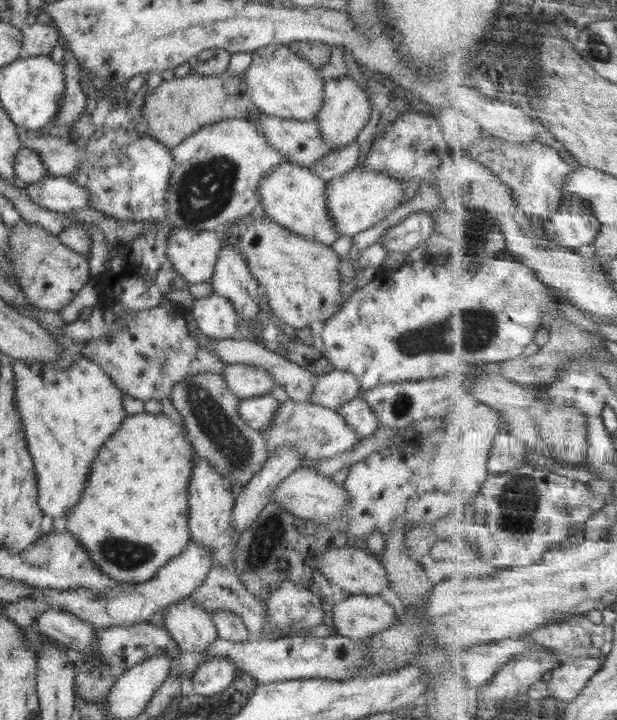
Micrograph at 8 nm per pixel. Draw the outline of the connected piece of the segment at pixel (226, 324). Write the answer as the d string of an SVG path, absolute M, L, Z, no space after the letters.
M212 293L195 300L192 311L198 330L208 337L225 339L238 336L240 320L234 305L223 296Z

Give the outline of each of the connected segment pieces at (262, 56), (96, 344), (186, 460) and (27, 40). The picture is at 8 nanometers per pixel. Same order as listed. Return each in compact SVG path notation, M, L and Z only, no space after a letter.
M270 44L252 52L252 60L243 82L247 95L259 110L283 119L306 121L314 119L323 103L324 81L307 60L282 44Z
M163 300L156 308L147 308L140 312L123 312L116 316L114 327L110 329L108 339L90 339L84 341L80 354L88 360L94 361L114 382L116 388L130 398L142 400L172 400L174 384L186 380L187 376L200 373L222 375L223 370L228 366L219 359L219 356L207 346L199 344L189 331L185 317L179 312L180 304Z
M145 411L127 415L118 431L106 440L94 458L80 500L57 522L57 528L73 534L95 566L114 580L134 583L150 580L161 566L178 556L191 540L186 492L196 452L192 444L186 443L181 427L164 413Z
M34 23L21 29L22 50L21 56L50 56L55 46L61 43L61 34L52 24Z

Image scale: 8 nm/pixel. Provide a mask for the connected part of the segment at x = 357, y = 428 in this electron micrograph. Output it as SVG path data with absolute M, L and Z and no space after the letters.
M359 397L344 403L344 406L340 407L337 412L344 417L346 425L360 437L367 437L382 426L376 413L364 399Z

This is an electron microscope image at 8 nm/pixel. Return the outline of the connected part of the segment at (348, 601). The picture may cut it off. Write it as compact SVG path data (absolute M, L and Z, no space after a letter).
M349 594L332 608L336 634L352 639L365 639L388 628L396 619L394 607L379 594Z

